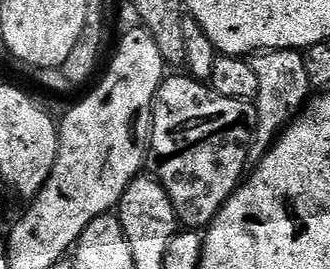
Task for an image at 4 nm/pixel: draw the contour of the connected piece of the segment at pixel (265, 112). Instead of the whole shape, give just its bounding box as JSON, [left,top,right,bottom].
[249,48,313,162]

